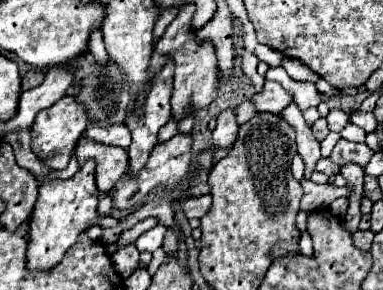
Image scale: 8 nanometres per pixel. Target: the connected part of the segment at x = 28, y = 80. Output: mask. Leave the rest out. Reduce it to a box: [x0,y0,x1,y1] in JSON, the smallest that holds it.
[21,70,45,90]

